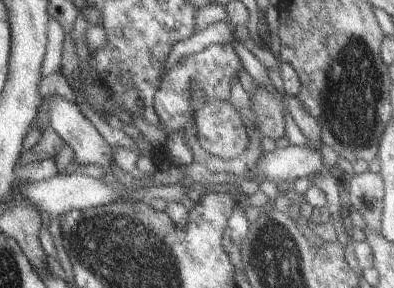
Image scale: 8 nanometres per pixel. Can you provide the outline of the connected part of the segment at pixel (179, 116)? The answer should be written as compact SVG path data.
M229 43L211 44L200 52L184 54L174 64L166 67L158 81L154 99L152 99L152 109L163 130L165 132L180 130L189 123L192 111L188 104L187 85L191 80L197 80L201 91L207 96L228 100L230 77L235 76L238 80L236 72L241 67L241 61L238 60L232 44Z

